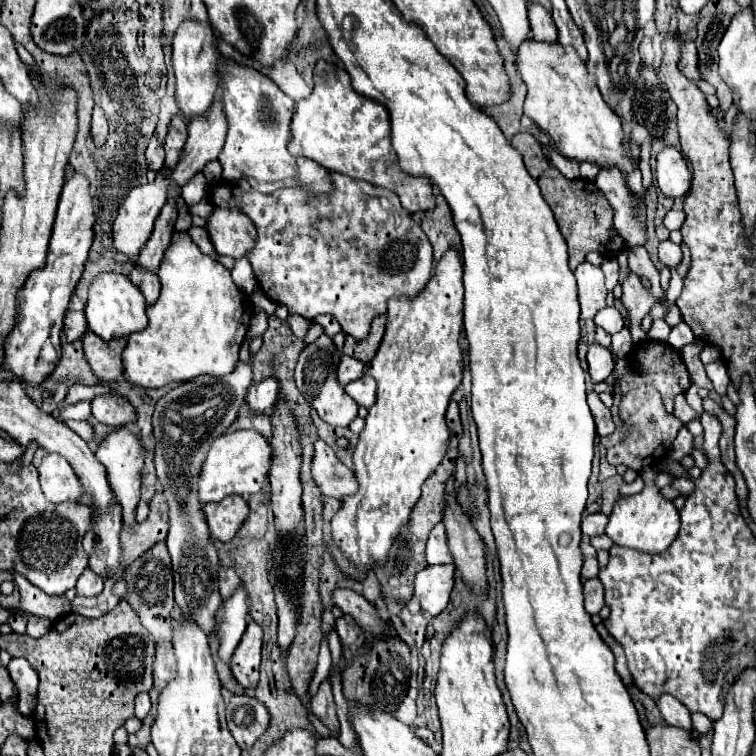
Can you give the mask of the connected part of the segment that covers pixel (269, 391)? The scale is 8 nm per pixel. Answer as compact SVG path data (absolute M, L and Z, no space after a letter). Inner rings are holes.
M269 375L265 377L263 381L251 385L249 393L247 393L247 403L249 403L249 409L253 413L265 413L267 409L271 409L275 403L277 403L277 397L279 397L279 379Z

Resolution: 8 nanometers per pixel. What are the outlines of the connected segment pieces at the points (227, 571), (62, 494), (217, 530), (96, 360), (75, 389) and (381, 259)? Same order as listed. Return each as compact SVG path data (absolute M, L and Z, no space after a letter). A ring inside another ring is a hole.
M221 567L217 573L217 579L219 579L219 593L223 597L233 595L233 591L241 585L241 579L233 567Z
M47 453L39 465L39 483L45 499L51 503L79 501L81 485L73 475L73 469L59 453Z
M229 495L219 503L205 503L203 515L209 525L211 539L227 543L243 525L245 517L249 515L249 507L241 495Z
M91 331L83 335L83 351L85 359L99 381L119 381L121 379L121 351L125 347L125 339L103 341L97 339Z
M73 385L71 389L69 389L69 393L65 397L64 403L68 403L69 405L75 404L75 401L81 400L89 400L94 399L97 395L101 395L101 393L111 393L113 389L109 387L109 385Z
M329 173L329 177L333 183L329 193L313 195L309 187L299 185L263 195L253 189L239 191L235 185L221 181L211 185L209 199L215 207L243 211L255 223L257 239L253 249L249 249L247 259L261 291L271 301L285 305L291 315L301 315L309 321L317 315L333 315L347 335L365 339L369 335L371 319L387 313L387 301L391 297L413 297L427 285L433 273L433 249L419 223L411 219L393 193L365 181L349 179L341 173ZM379 197L387 197L391 203L397 203L399 219L395 219L393 211L381 207Z

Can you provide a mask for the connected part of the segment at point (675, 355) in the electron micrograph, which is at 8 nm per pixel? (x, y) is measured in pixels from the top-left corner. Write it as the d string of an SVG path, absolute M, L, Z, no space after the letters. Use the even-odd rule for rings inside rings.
M641 341L639 345L635 345L635 351L633 351L633 355L631 355L631 361L633 361L633 357L635 357L635 363L637 363L637 365L643 365L645 373L643 373L643 375L639 375L639 373L631 373L629 377L621 379L619 385L615 387L615 393L613 393L613 397L615 397L615 405L611 407L611 409L613 409L613 419L615 419L615 423L617 423L617 417L619 417L617 409L619 409L621 397L623 397L629 389L633 389L633 379L641 379L641 383L657 387L657 389L661 391L661 395L663 395L665 409L667 409L669 413L673 411L673 399L675 399L675 395L677 395L677 393L685 393L685 391L691 387L691 379L689 379L689 373L687 373L687 369L685 369L683 359L681 359L679 351L673 349L669 343Z

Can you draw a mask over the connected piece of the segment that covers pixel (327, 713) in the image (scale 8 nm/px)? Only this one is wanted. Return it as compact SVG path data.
M323 681L317 695L311 699L311 707L309 711L313 715L317 715L321 719L321 723L331 731L331 733L339 733L339 721L337 721L337 713L335 713L335 701L333 701L333 693L331 693L331 685L329 681Z

